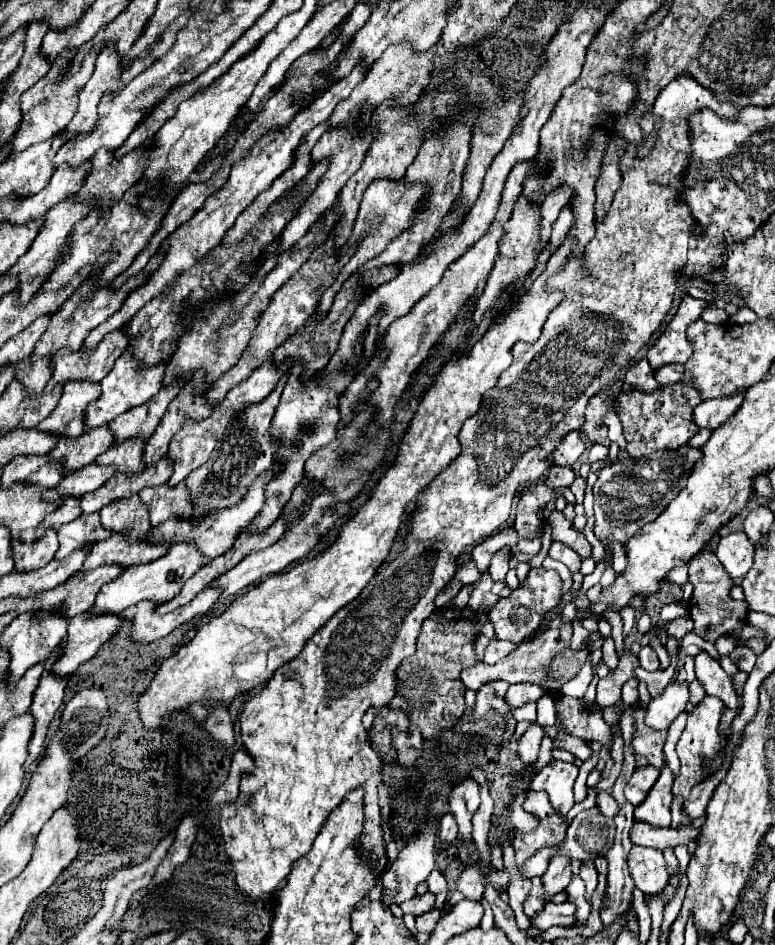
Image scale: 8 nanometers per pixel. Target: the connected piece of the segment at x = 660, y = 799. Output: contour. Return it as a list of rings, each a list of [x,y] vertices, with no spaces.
[[[665,766],[661,770],[659,780],[651,788],[651,792],[647,794],[647,798],[639,806],[635,806],[635,812],[633,812],[635,820],[647,822],[649,826],[661,826],[661,828],[671,826],[671,812],[669,812],[671,786],[673,786],[673,774]]]

